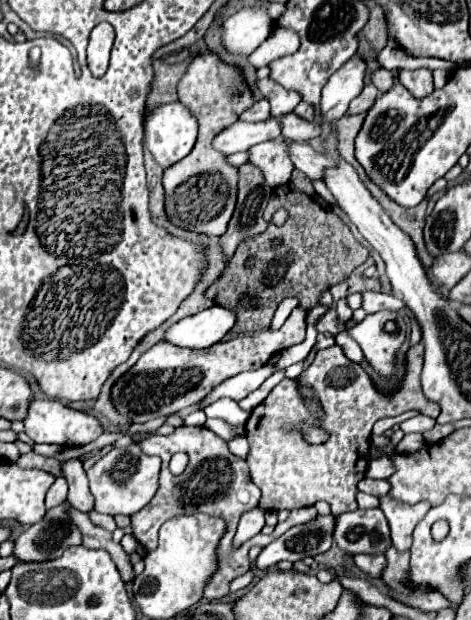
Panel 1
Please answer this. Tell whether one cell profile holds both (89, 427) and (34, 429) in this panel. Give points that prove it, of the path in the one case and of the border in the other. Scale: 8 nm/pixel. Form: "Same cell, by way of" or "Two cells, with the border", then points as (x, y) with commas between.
Same cell, by way of (64, 421)

